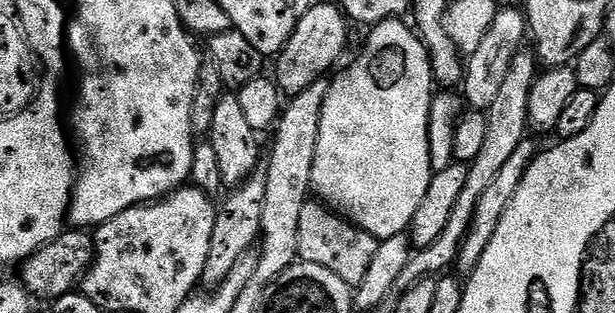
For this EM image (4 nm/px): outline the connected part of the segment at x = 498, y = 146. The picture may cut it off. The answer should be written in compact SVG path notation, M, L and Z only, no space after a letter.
M523 50L516 54L516 58L512 60L512 66L508 68L504 83L498 91L496 102L492 102L492 106L485 109L488 118L488 135L484 141L484 147L469 164L468 183L465 184L464 191L460 194L459 201L456 202L456 210L452 210L452 218L448 222L448 226L444 228L444 234L440 234L440 238L432 246L413 253L409 271L415 272L415 277L426 278L431 274L445 273L455 267L458 252L468 234L472 218L476 214L480 196L484 194L484 190L488 190L492 178L496 178L496 174L500 174L504 162L508 162L508 158L512 158L516 146L520 146L520 142L527 139L530 128L528 94L532 94L534 79L540 74L539 61L536 59L535 53L529 51Z

